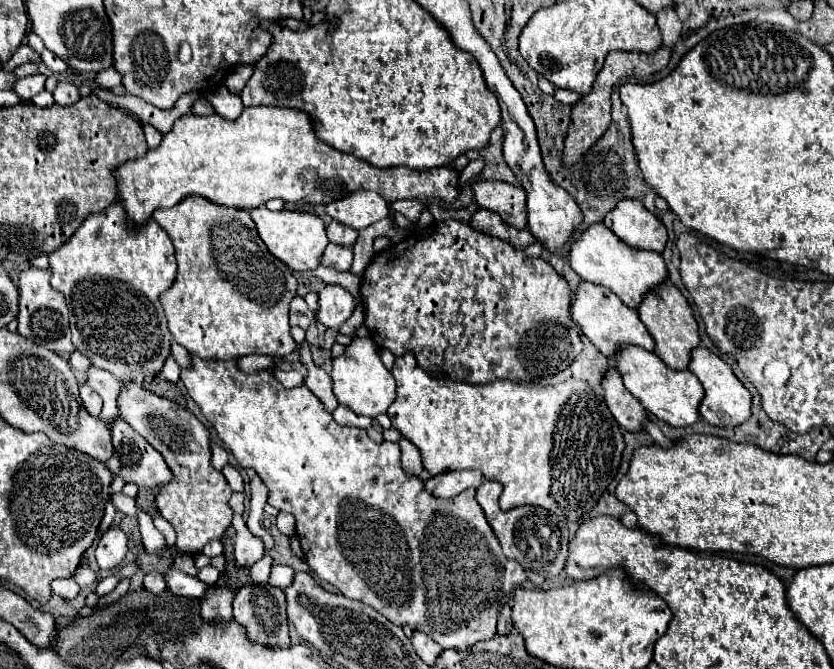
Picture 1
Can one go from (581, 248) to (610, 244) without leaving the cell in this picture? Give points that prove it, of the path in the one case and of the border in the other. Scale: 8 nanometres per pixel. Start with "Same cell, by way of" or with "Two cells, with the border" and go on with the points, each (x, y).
Same cell, by way of (597, 245)

